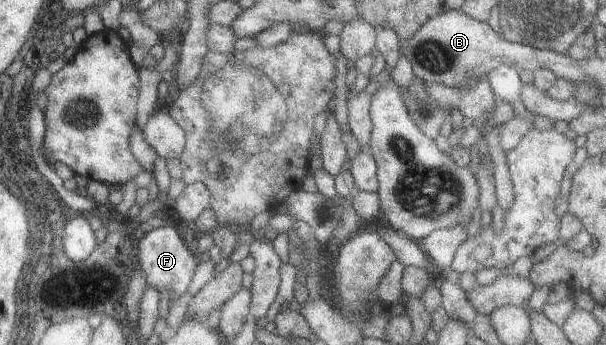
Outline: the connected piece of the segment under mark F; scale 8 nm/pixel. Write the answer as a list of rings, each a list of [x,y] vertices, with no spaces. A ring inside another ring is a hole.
[[[171,226],[155,227],[145,233],[137,242],[136,259],[143,275],[145,275],[146,285],[157,289],[157,293],[167,291],[169,303],[185,293],[198,264]]]

